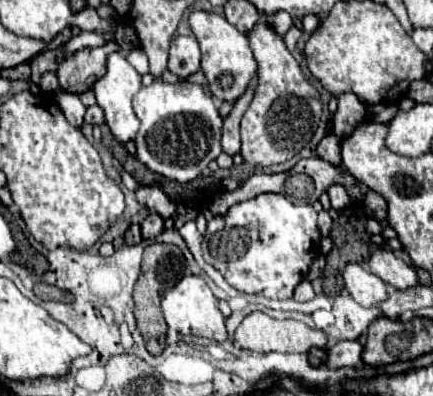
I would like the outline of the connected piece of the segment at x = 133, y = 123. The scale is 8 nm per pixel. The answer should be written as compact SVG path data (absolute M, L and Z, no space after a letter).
M113 52L107 58L107 72L93 84L93 90L97 96L97 104L105 110L105 122L111 128L113 136L123 144L133 140L139 130L139 118L135 116L131 100L137 94L137 90L141 90L141 74L127 62L127 58L121 52Z

